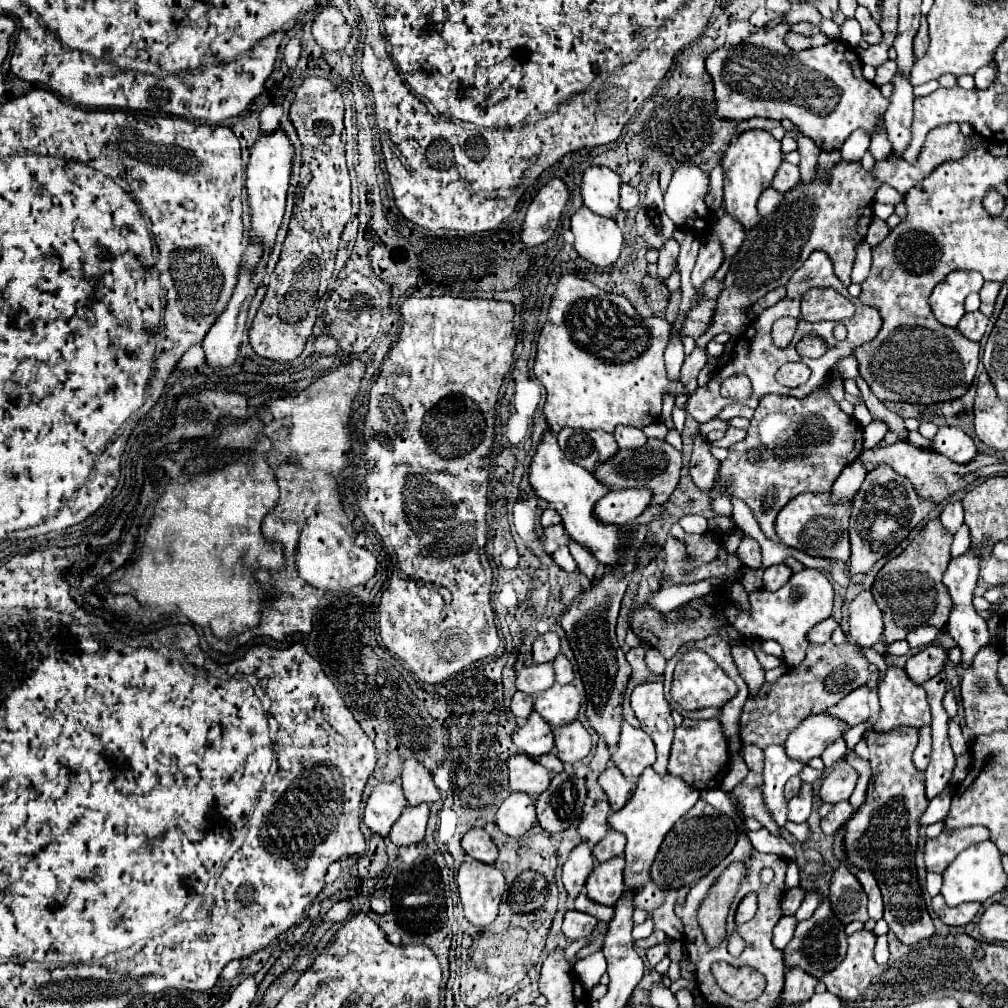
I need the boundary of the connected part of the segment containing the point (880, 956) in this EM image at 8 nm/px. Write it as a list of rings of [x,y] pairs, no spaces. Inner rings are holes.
[[[881,935],[877,937],[874,958],[878,964],[885,964],[889,960],[890,952],[888,947],[887,935]]]

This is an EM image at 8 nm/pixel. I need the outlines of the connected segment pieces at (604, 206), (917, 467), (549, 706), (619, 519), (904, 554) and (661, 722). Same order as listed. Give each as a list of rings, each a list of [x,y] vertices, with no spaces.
[[[589,167],[581,177],[583,205],[603,217],[611,217],[619,209],[621,179],[609,167]]]
[[[901,441],[901,443],[889,445],[889,447],[863,449],[863,453],[859,455],[859,461],[863,463],[863,467],[865,467],[867,471],[873,471],[873,469],[879,467],[879,465],[891,467],[895,473],[907,477],[907,479],[913,483],[913,487],[915,487],[915,491],[917,491],[917,495],[919,495],[921,499],[927,499],[927,501],[931,501],[931,503],[935,503],[935,505],[941,505],[941,503],[943,503],[947,497],[951,497],[953,493],[957,493],[957,491],[969,487],[971,483],[975,483],[975,481],[979,479],[977,471],[979,471],[981,467],[987,467],[987,465],[993,465],[993,463],[1005,463],[1005,459],[1001,459],[1001,457],[997,457],[997,455],[979,453],[979,455],[975,455],[973,461],[969,461],[969,463],[965,463],[965,465],[959,465],[959,463],[949,461],[949,459],[947,459],[945,455],[941,455],[941,453],[935,453],[935,451],[931,451],[931,449],[919,449],[919,447],[911,445],[909,441]]]
[[[555,683],[535,697],[535,711],[551,727],[569,725],[577,719],[579,713],[579,693],[573,685]]]
[[[625,489],[625,491],[609,491],[609,495],[597,501],[593,513],[601,523],[627,525],[637,519],[651,501],[651,493],[647,489]]]
[[[931,519],[921,531],[913,535],[907,549],[891,557],[877,573],[871,593],[875,595],[875,601],[879,609],[883,611],[885,631],[881,641],[885,645],[905,639],[905,635],[911,629],[917,629],[921,625],[935,625],[937,629],[945,627],[953,601],[949,599],[949,591],[943,585],[941,577],[945,573],[945,567],[951,561],[951,555],[949,555],[951,541],[953,541],[953,535],[949,535],[945,527],[941,527],[941,521]]]
[[[663,683],[637,685],[631,693],[631,707],[641,721],[641,729],[649,733],[657,747],[657,761],[653,765],[653,771],[657,771],[657,775],[667,775],[667,761],[675,725],[669,701],[663,693]]]

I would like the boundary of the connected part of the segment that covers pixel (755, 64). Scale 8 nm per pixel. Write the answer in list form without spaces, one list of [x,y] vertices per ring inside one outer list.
[[[777,23],[771,29],[761,27],[755,33],[751,33],[745,43],[719,47],[707,57],[705,69],[713,79],[715,115],[727,121],[747,121],[751,117],[769,117],[777,121],[791,119],[801,129],[801,133],[811,137],[823,151],[841,149],[851,131],[859,127],[873,133],[889,101],[881,95],[879,87],[863,79],[861,61],[857,53],[843,41],[831,41],[827,45],[811,47],[805,51],[793,51],[783,43],[783,29],[789,29],[789,25]]]

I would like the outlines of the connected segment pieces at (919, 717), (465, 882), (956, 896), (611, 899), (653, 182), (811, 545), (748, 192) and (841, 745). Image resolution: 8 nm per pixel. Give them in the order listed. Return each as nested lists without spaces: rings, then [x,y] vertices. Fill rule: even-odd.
[[[889,667],[885,679],[879,683],[881,715],[875,723],[877,733],[887,733],[901,725],[929,725],[931,713],[921,685],[913,683],[903,669]]]
[[[465,859],[455,877],[465,917],[473,925],[489,925],[497,917],[505,877],[493,865]]]
[[[981,841],[957,855],[957,859],[943,871],[943,887],[941,895],[945,897],[945,903],[949,907],[957,907],[961,903],[979,901],[983,903],[993,893],[1001,891],[1007,885],[1007,875],[1001,867],[1001,853],[991,841]]]
[[[623,857],[597,863],[593,873],[587,877],[585,895],[595,903],[615,905],[623,893],[623,867],[625,867]]]
[[[655,171],[649,177],[647,197],[641,203],[635,221],[637,221],[637,233],[645,239],[649,247],[655,247],[655,249],[659,249],[675,231],[675,223],[663,211],[663,193]]]
[[[829,491],[821,493],[803,493],[791,499],[777,515],[775,531],[787,547],[803,551],[811,557],[823,557],[833,561],[849,561],[851,545],[849,545],[849,517],[851,517],[851,501],[849,505],[839,505],[831,501]]]
[[[759,129],[743,131],[725,149],[721,161],[725,171],[725,207],[727,213],[733,215],[737,221],[741,221],[743,227],[751,229],[761,221],[761,217],[757,215],[757,199],[761,191],[771,185],[771,179],[775,177],[775,171],[781,165],[781,161],[783,161],[781,143],[773,139],[773,135],[769,135],[767,131],[759,131]]]
[[[835,739],[829,747],[825,747],[825,751],[821,753],[821,759],[825,763],[825,767],[833,767],[837,761],[841,761],[845,757],[847,749],[845,749],[845,741],[843,739]]]

